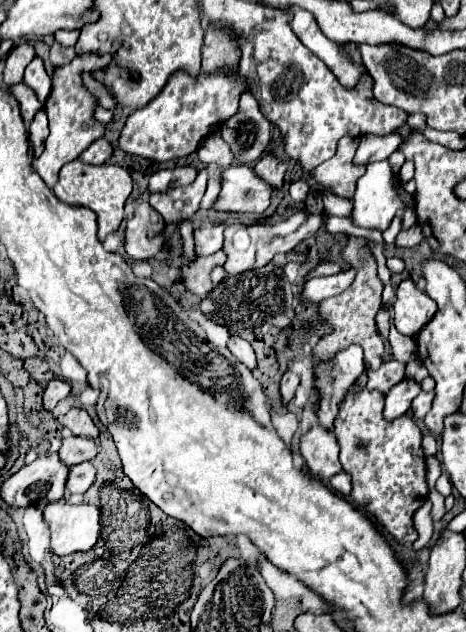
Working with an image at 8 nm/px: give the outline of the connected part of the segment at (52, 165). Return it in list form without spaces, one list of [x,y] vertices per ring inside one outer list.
[[[80,54],[76,56],[68,66],[54,68],[52,74],[52,92],[44,104],[48,120],[50,120],[50,136],[46,138],[44,152],[32,160],[34,170],[40,174],[40,178],[46,182],[48,188],[54,188],[58,182],[58,172],[64,164],[78,158],[78,154],[88,148],[94,140],[98,140],[104,134],[104,124],[94,120],[92,112],[96,106],[96,100],[90,96],[90,92],[82,86],[80,72],[92,72],[106,68],[110,62],[110,56],[94,56],[94,54]]]

